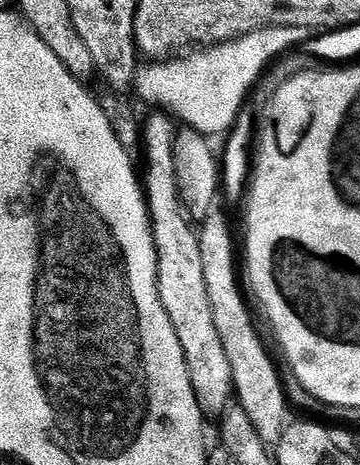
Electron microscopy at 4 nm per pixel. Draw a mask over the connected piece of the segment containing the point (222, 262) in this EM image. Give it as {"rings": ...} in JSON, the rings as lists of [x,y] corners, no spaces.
{"rings":[[[220,213],[209,215],[200,224],[199,238],[203,277],[207,281],[207,297],[211,301],[215,329],[219,329],[219,341],[223,341],[223,349],[227,349],[227,361],[231,361],[236,402],[241,404],[247,417],[251,417],[251,425],[255,427],[261,440],[266,445],[276,445],[287,426],[285,390],[281,384],[278,364],[269,360],[269,355],[265,352],[256,329],[253,328],[249,307],[241,296],[241,287],[237,284],[237,271],[233,268],[233,235],[229,232],[228,221]]]}

